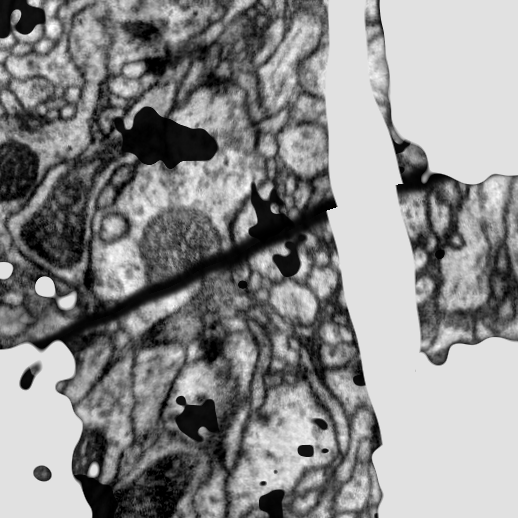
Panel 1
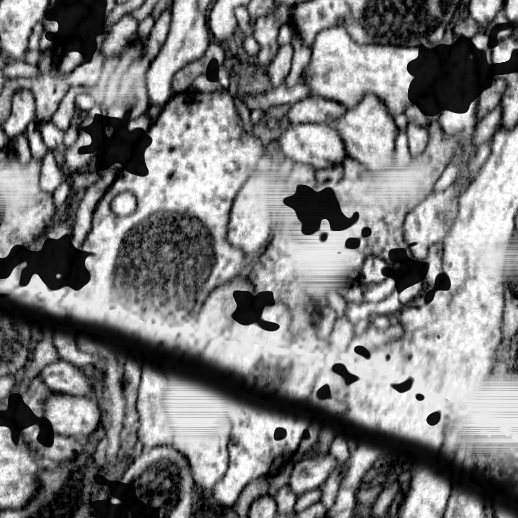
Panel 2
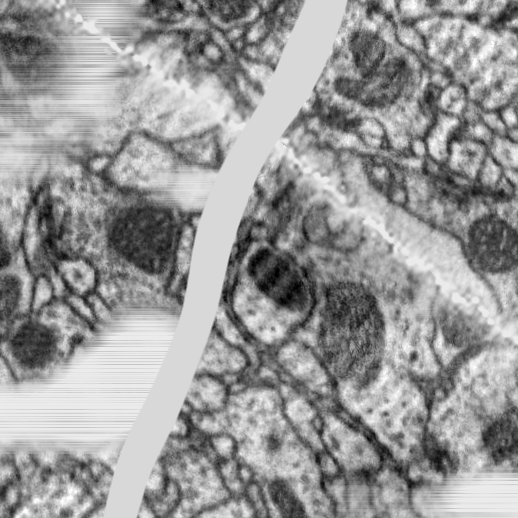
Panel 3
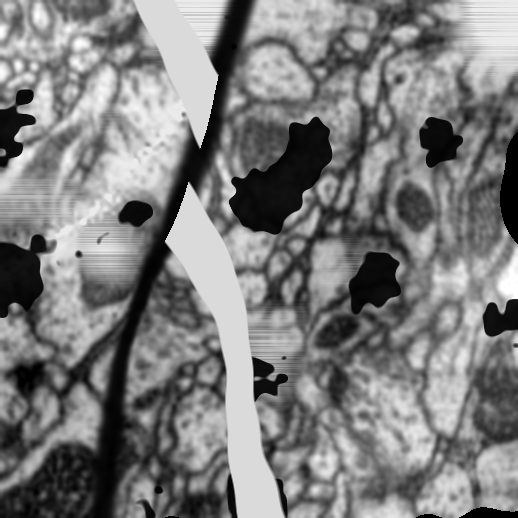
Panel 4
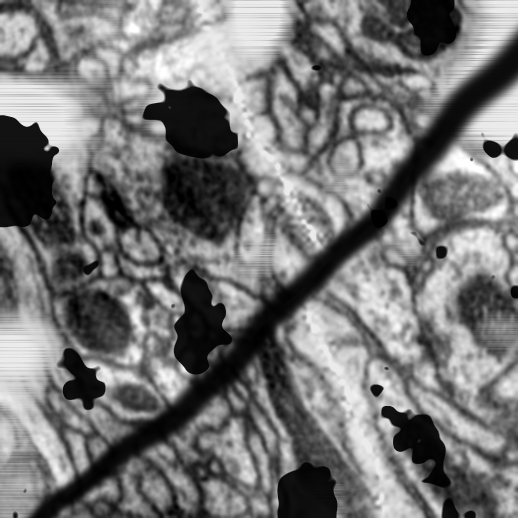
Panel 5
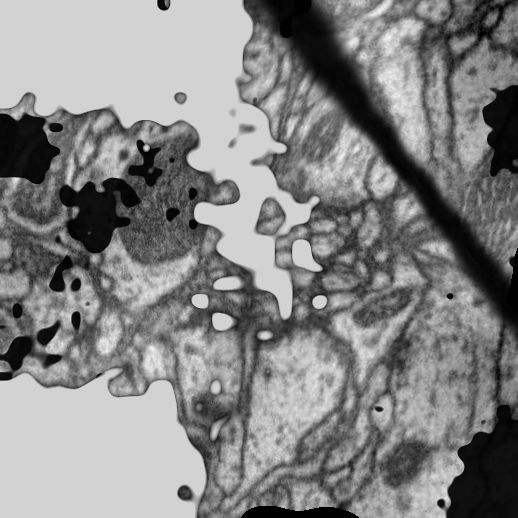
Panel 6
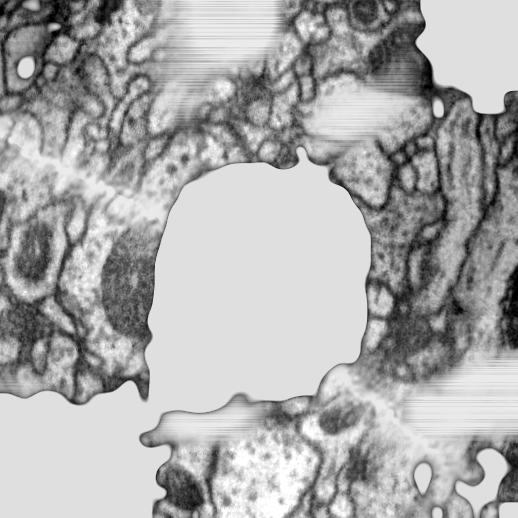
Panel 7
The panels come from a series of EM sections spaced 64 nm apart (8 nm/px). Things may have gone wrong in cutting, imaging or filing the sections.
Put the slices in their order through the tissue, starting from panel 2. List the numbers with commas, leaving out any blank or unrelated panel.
2, 7, 6, 1, 4, 3, 5

